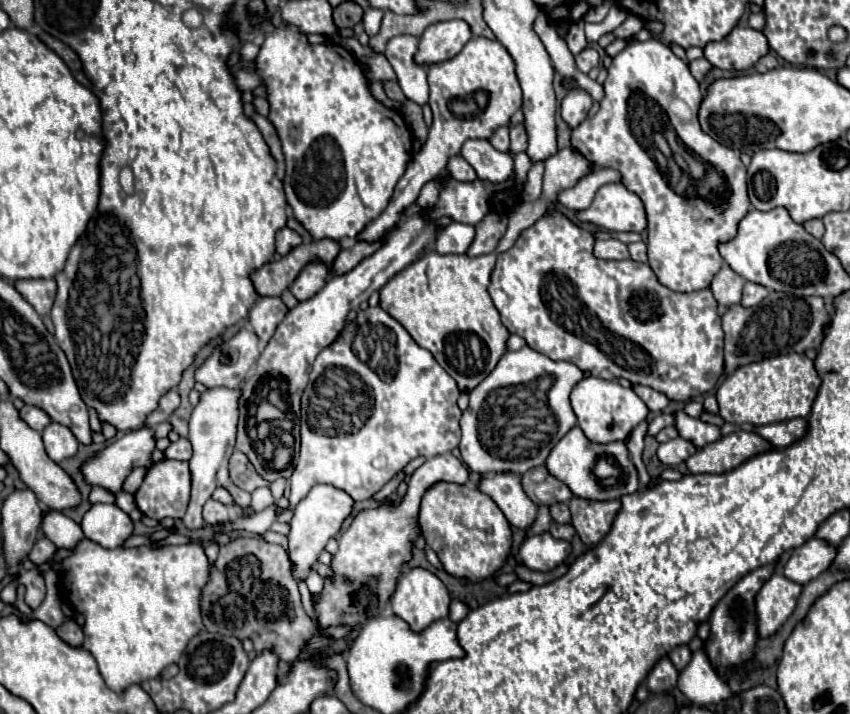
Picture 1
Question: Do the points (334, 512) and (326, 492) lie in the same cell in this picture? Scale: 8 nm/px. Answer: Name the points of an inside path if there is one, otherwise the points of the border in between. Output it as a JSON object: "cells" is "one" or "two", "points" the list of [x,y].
{"cells":"one","points":[[328,502]]}

